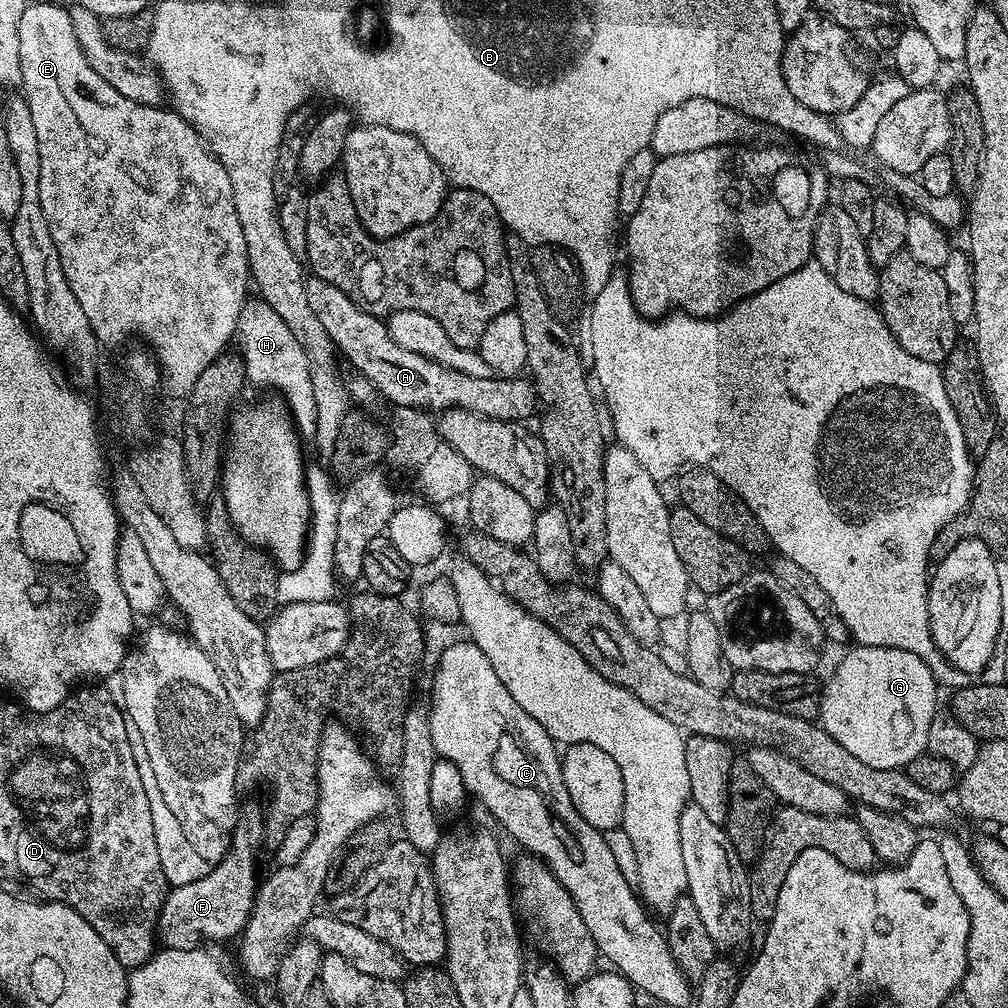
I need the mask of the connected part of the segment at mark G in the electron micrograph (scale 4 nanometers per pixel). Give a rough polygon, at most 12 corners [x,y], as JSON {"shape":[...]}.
{"shape":[[852,646],[819,723],[854,758],[904,770],[928,746],[934,674]]}

